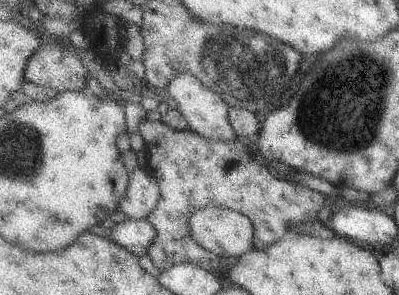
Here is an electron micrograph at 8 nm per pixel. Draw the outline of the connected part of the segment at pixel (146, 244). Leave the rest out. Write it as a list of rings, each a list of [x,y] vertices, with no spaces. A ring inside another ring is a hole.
[[[129,218],[126,222],[117,225],[112,231],[111,238],[121,243],[121,246],[129,248],[129,251],[133,251],[135,255],[144,258],[157,243],[159,234],[159,229],[152,220]]]

